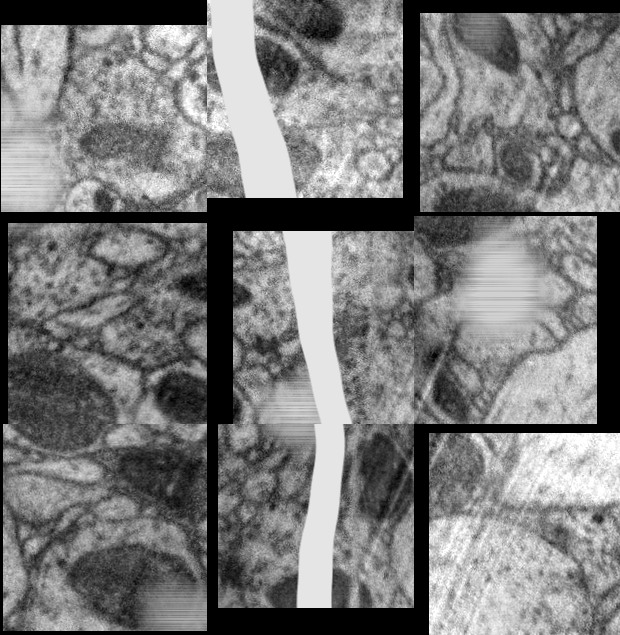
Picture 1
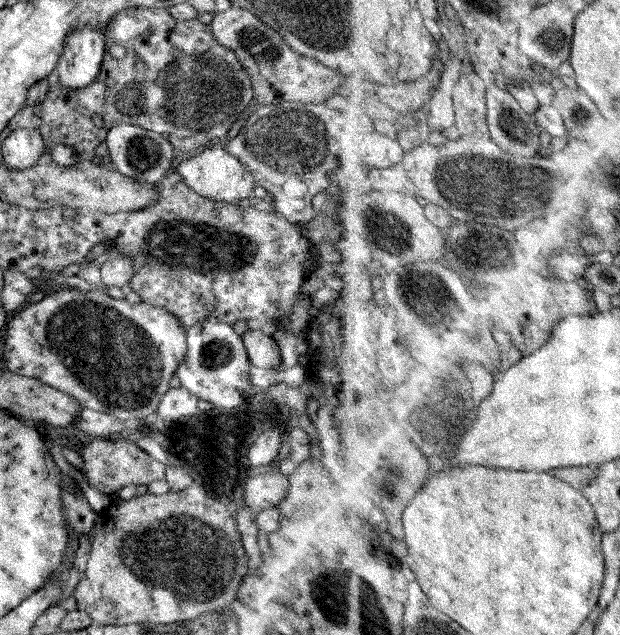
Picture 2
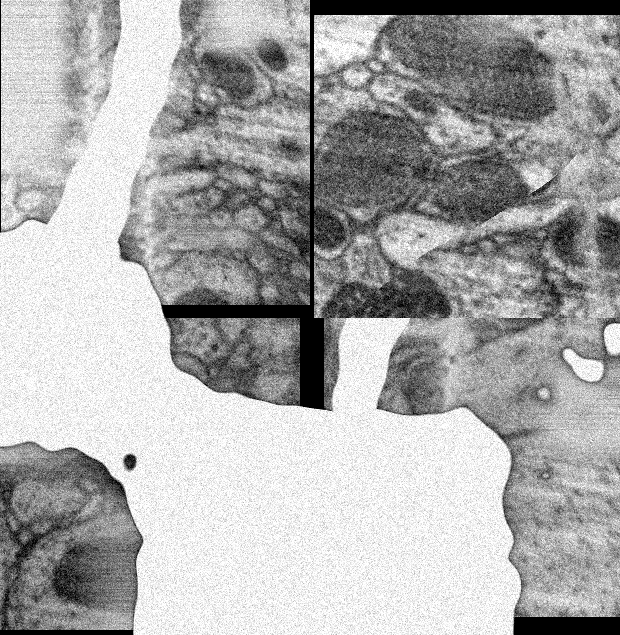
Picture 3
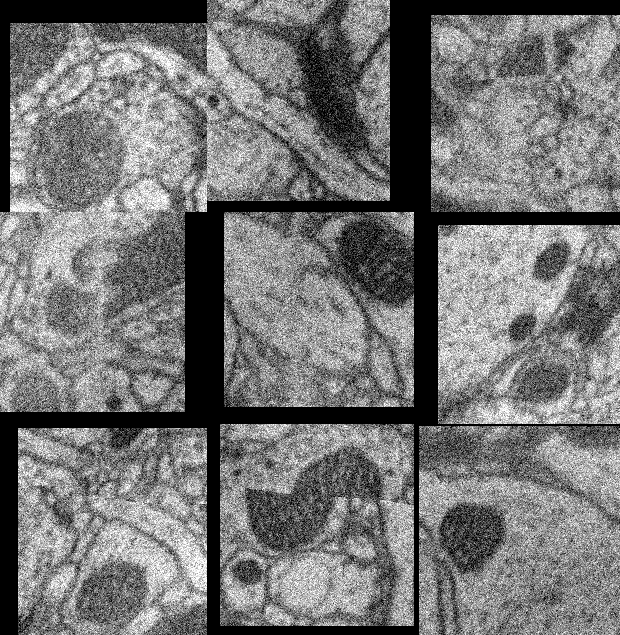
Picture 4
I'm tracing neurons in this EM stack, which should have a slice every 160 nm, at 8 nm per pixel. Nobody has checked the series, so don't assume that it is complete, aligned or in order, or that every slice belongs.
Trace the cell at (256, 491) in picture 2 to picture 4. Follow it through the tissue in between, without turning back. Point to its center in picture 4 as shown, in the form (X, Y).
(210, 106)

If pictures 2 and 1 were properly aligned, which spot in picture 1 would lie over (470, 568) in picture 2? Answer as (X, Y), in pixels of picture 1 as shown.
(464, 619)

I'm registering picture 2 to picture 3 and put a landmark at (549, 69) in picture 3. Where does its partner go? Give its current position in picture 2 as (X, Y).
(349, 18)

